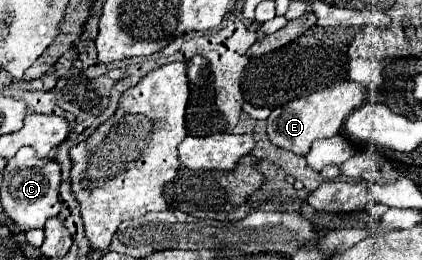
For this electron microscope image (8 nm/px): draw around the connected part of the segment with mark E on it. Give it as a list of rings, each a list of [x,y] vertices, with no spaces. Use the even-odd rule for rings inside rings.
[[[339,81],[329,89],[321,89],[313,95],[307,97],[299,97],[283,107],[277,107],[271,111],[271,115],[267,117],[267,137],[273,145],[281,147],[281,149],[289,149],[295,155],[305,157],[311,149],[311,143],[315,139],[323,139],[323,137],[333,137],[339,133],[343,121],[347,119],[347,115],[361,107],[365,97],[367,97],[367,89],[353,83],[353,81]]]

